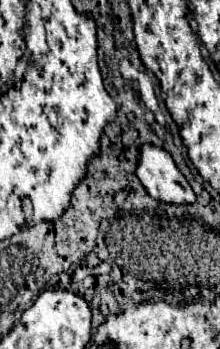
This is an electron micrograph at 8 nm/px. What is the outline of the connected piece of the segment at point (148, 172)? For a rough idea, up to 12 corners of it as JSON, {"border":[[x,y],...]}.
{"border":[[140,151],[136,175],[148,195],[174,205],[196,203],[170,153]]}

